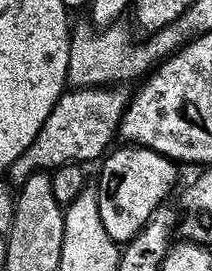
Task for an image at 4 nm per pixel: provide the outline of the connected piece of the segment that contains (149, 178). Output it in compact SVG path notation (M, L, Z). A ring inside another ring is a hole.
M127 144L119 146L101 159L95 192L104 230L115 243L125 244L139 233L151 214L168 198L166 196L175 186L178 172L173 161L151 148Z

